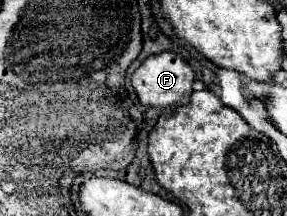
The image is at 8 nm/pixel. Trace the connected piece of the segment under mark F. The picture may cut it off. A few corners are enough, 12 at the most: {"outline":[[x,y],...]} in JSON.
{"outline":[[175,52],[149,56],[131,78],[143,106],[187,104],[195,70]]}

